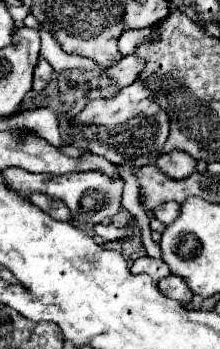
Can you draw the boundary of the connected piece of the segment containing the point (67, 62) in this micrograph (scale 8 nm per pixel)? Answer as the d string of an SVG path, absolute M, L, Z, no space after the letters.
M40 30L42 36L42 58L44 58L55 71L62 71L72 68L82 68L82 70L96 70L98 66L84 56L74 56L74 54L67 54L64 52L58 42L46 32Z

